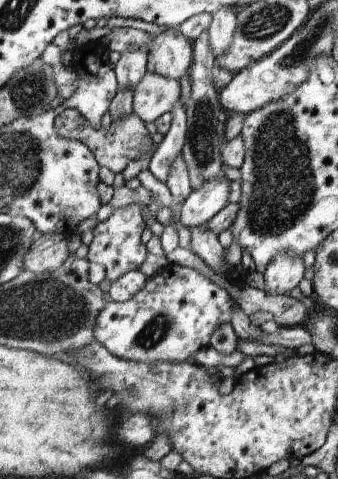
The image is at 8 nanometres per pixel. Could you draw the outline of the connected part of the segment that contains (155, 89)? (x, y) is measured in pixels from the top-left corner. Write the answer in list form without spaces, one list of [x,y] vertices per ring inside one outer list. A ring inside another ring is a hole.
[[[148,70],[134,88],[132,112],[145,122],[155,122],[169,113],[180,100],[181,86],[173,77],[163,76]]]

